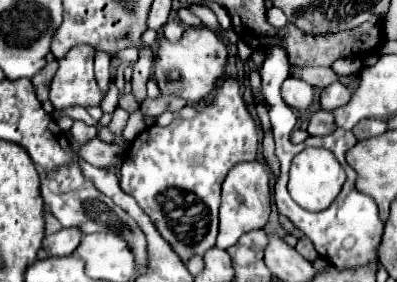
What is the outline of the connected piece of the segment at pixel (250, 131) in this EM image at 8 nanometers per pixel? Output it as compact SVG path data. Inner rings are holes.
M228 78L220 88L212 104L208 104L192 120L172 120L168 126L148 126L126 150L124 162L120 166L122 178L120 188L130 194L138 206L156 224L162 238L174 248L174 252L186 264L192 256L204 254L216 244L218 236L218 206L220 206L220 186L226 174L240 162L254 160L258 152L258 128L242 96L238 94L236 78Z

